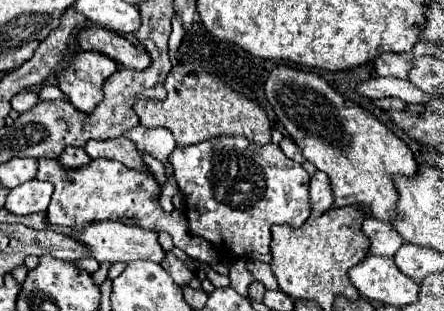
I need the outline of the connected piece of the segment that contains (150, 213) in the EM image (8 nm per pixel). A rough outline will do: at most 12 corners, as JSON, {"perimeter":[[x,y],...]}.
{"perimeter":[[38,159],[54,195],[48,221],[122,221],[168,231],[186,255],[216,249],[166,215],[152,175],[110,159],[66,171]]}

